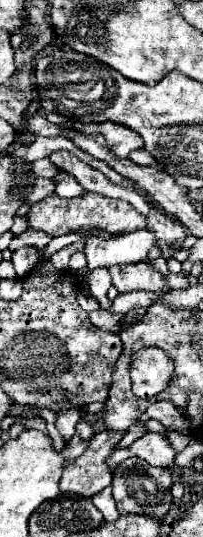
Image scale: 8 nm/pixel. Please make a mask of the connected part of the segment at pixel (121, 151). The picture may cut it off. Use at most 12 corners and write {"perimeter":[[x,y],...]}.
{"perimeter":[[75,123],[85,135],[107,139],[113,153],[127,157],[143,145],[133,129],[119,123]]}

